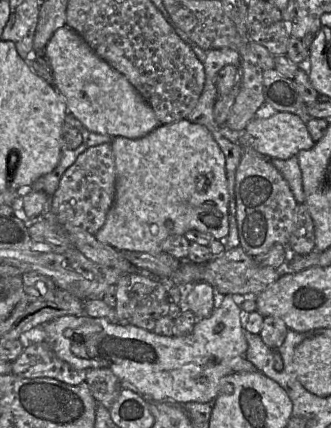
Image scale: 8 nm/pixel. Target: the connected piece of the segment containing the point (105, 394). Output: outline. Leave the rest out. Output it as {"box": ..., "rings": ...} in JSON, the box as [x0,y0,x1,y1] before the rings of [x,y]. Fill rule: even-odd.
{"box":[84,368,122,409],"rings":[[[94,368],[87,371],[84,381],[98,404],[109,409],[122,389],[121,381],[108,368]]]}

